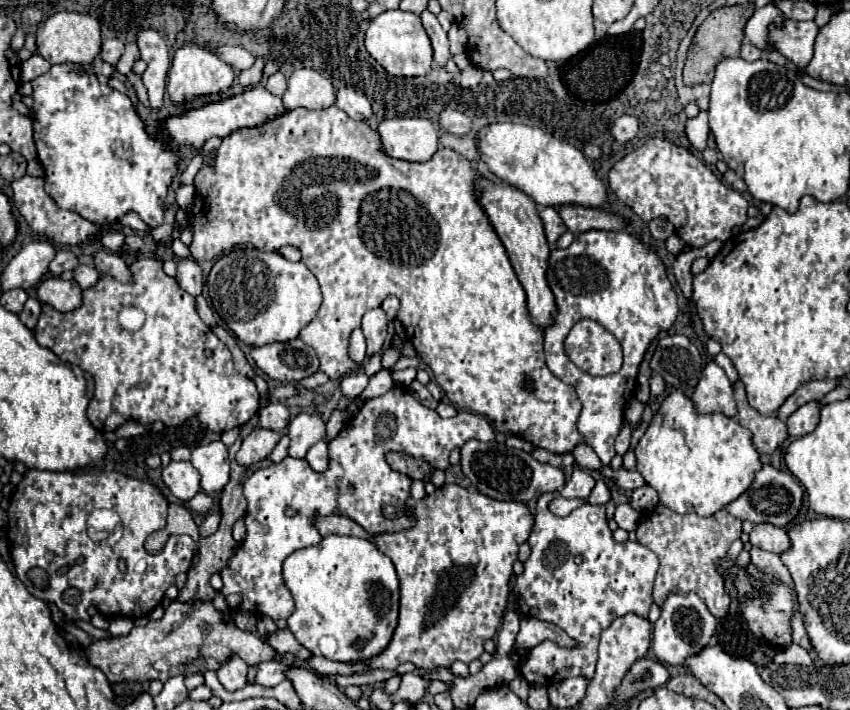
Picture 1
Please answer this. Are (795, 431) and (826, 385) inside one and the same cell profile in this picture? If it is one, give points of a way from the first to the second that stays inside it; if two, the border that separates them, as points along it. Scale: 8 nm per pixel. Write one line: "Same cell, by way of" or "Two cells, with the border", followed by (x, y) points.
Two cells, with the border (786, 422), (794, 411), (803, 407), (806, 403), (818, 402)

